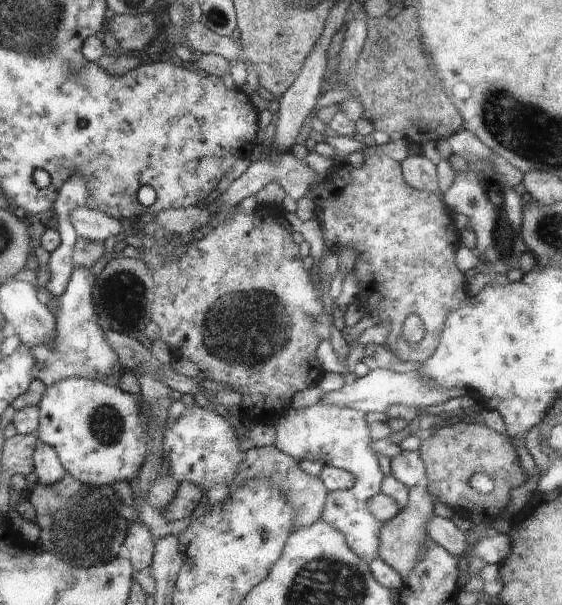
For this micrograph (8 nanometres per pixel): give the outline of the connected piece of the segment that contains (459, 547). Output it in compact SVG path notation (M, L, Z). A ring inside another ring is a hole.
M437 514L431 516L431 521L427 524L427 532L431 541L455 556L462 555L470 548L470 535L461 531L451 519L444 519Z

